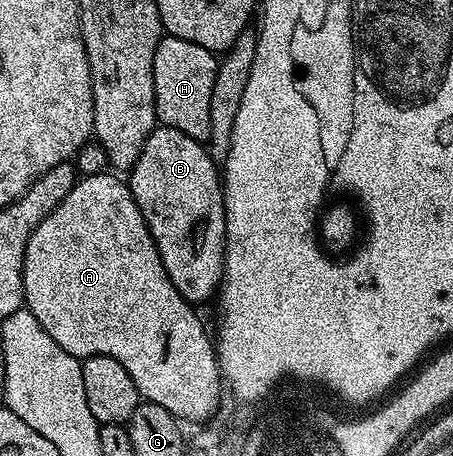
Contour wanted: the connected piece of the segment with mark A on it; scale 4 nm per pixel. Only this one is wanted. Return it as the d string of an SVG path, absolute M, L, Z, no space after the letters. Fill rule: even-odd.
M112 172L102 174L85 174L77 181L76 187L34 228L30 240L26 244L26 256L24 257L24 301L26 308L34 312L38 324L50 332L50 336L66 352L70 352L78 359L89 358L97 354L98 356L110 356L130 372L134 384L138 388L141 399L162 404L174 415L175 418L192 422L207 423L219 408L220 387L222 385L222 375L220 373L220 363L216 357L216 347L213 339L204 331L204 322L196 315L197 307L193 303L187 302L186 299L170 284L170 276L166 276L166 268L162 264L162 256L158 256L158 248L150 236L150 232L144 223L142 212L134 200L131 188L128 187L127 181L123 177L117 176Z

